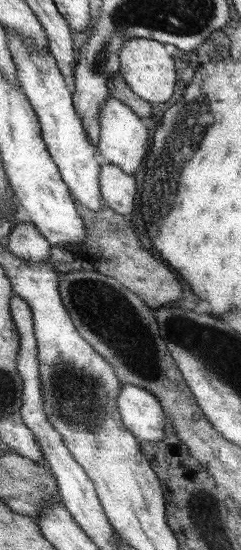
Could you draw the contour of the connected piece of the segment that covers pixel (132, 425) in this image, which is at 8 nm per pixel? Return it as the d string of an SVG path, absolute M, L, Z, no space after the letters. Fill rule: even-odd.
M123 384L118 408L125 427L140 440L165 439L170 429L168 415L155 394L137 385Z

